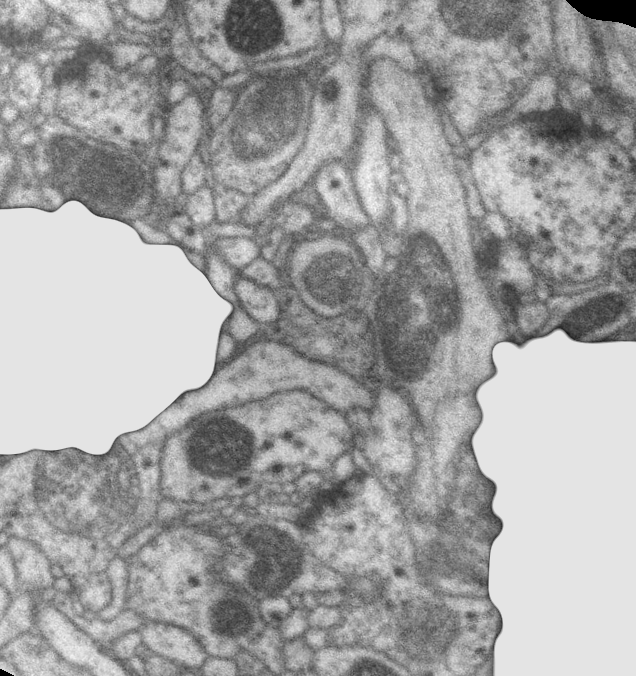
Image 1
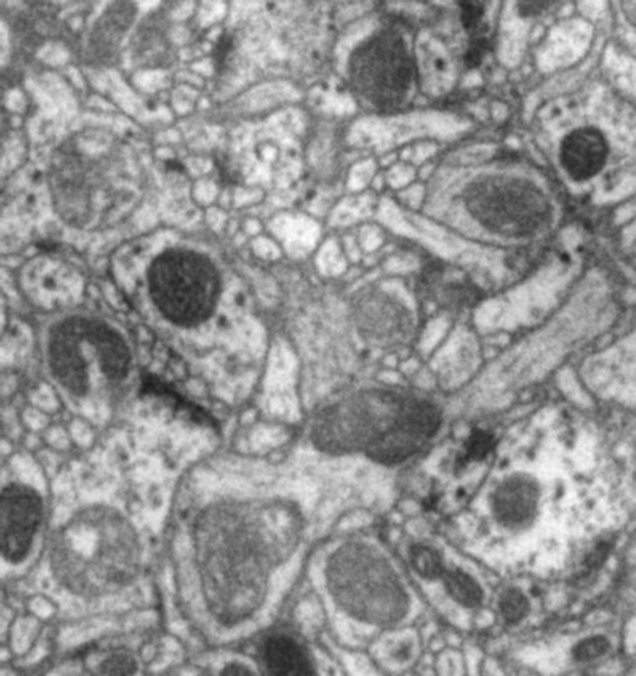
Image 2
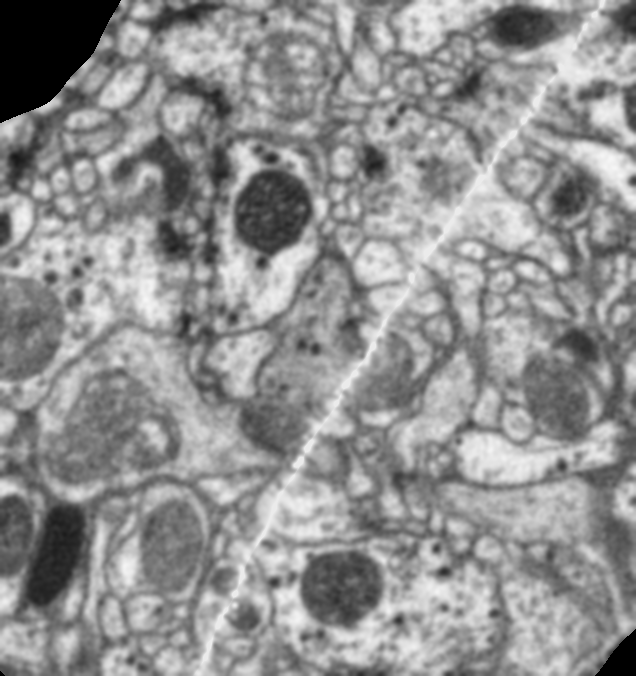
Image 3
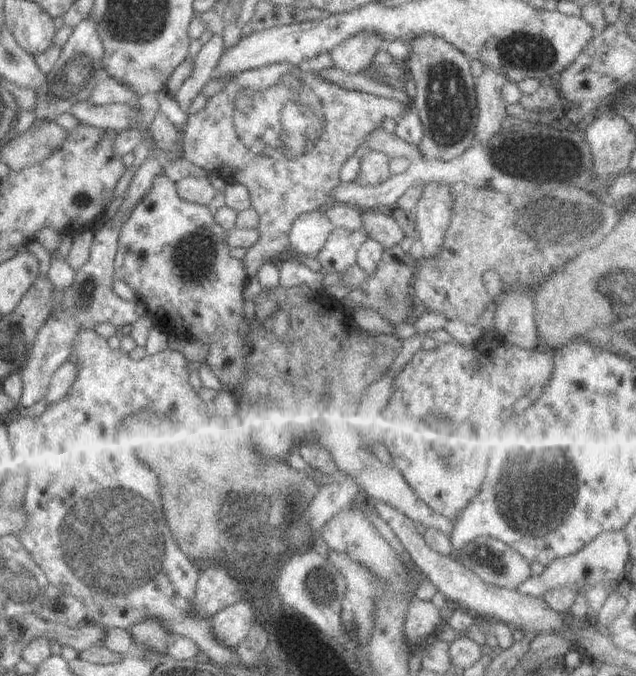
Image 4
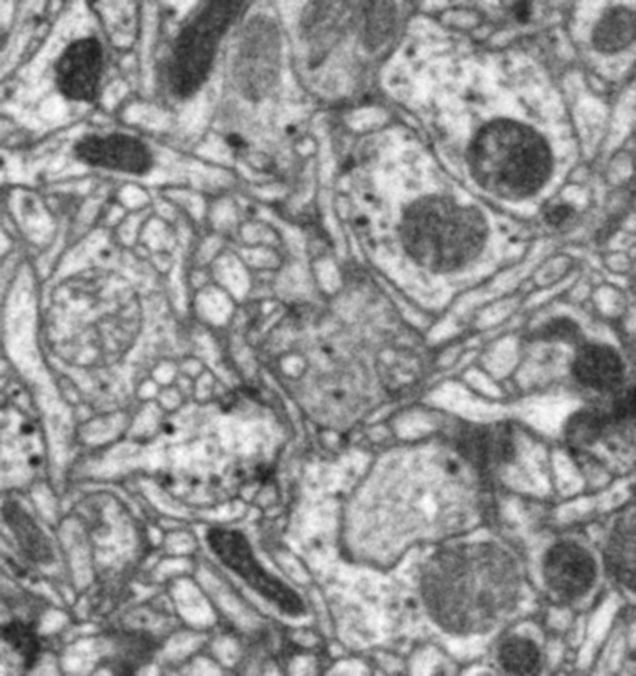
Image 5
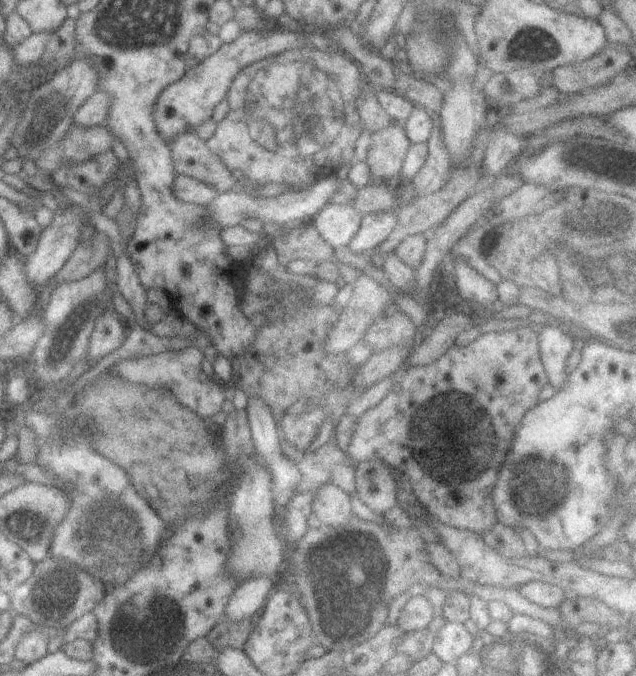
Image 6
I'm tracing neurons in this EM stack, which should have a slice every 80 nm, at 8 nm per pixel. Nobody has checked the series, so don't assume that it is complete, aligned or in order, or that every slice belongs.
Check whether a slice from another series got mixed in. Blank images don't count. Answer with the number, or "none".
none

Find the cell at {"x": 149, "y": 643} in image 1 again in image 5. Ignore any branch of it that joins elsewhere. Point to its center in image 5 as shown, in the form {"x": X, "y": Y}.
{"x": 191, "y": 607}

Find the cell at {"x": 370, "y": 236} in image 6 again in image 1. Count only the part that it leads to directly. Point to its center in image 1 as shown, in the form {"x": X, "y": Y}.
{"x": 257, "y": 301}

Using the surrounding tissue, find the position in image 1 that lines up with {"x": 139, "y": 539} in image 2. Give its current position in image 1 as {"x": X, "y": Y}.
{"x": 432, "y": 582}

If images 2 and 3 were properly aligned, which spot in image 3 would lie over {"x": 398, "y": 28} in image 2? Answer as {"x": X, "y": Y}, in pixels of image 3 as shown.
{"x": 605, "y": 180}

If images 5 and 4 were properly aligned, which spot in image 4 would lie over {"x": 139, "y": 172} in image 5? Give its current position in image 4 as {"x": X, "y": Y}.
{"x": 434, "y": 128}

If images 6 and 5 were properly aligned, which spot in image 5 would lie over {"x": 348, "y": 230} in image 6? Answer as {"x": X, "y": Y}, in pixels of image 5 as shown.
{"x": 219, "y": 286}

